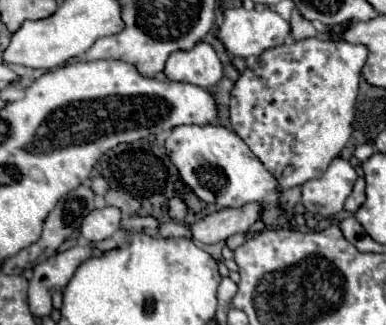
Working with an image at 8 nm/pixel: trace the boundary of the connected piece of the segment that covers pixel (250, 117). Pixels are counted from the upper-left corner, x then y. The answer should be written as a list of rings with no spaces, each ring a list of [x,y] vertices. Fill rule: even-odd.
[[[321,37],[279,45],[263,51],[259,57],[247,59],[247,69],[241,73],[231,91],[231,127],[277,179],[277,191],[285,191],[321,177],[329,163],[345,147],[351,135],[355,97],[365,59],[367,47]]]

